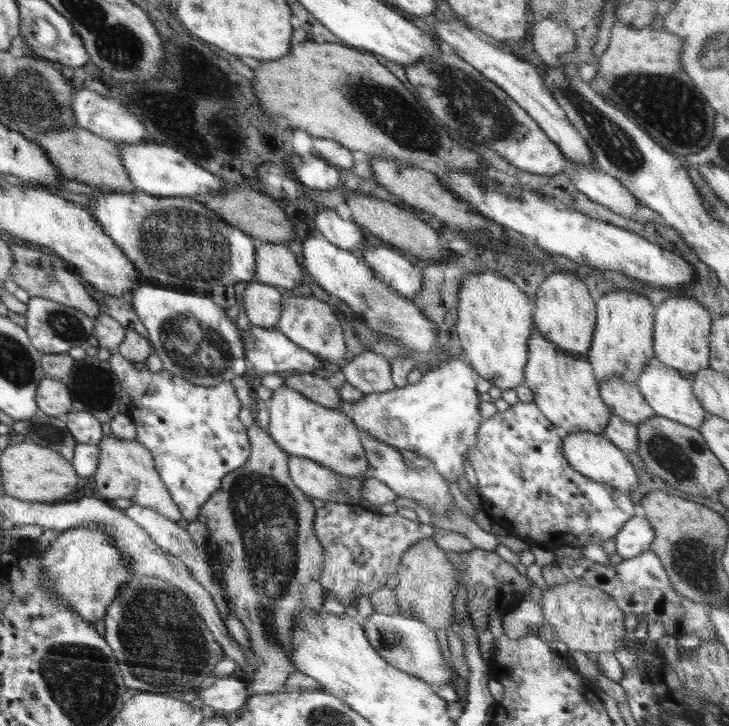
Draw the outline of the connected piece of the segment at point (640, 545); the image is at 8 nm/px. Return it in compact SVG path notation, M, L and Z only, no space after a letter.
M645 517L630 518L616 534L616 552L624 559L640 556L649 550L654 536L654 530Z

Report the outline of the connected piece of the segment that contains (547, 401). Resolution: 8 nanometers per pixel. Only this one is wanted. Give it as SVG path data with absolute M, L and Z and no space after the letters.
M533 327L529 336L528 362L524 369L525 385L534 393L534 404L558 428L562 435L573 432L601 434L611 412L599 393L598 381L587 358L566 354Z

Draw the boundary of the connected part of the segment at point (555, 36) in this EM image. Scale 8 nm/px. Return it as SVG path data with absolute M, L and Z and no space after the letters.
M544 17L533 28L532 44L539 58L547 66L563 67L564 64L560 62L559 56L576 50L576 36L570 25L552 17Z

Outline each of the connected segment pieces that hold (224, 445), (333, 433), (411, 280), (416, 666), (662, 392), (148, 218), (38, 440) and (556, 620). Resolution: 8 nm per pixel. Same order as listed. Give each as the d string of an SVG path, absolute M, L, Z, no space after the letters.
M111 351L108 364L117 376L123 392L131 397L128 412L136 425L136 439L150 452L158 477L168 489L174 504L179 506L182 518L189 523L197 520L201 506L220 489L222 480L241 468L250 457L251 444L247 428L239 419L242 406L232 381L221 382L212 387L198 386L167 370L152 372L144 367L136 369L132 361L126 360L116 351Z
M285 384L274 390L274 397L266 404L270 411L266 430L286 453L312 460L344 477L356 478L365 474L368 460L359 430L342 410L316 404Z
M366 243L358 251L358 258L379 276L395 292L404 297L412 297L422 288L421 264L409 262L405 256L384 246L367 247Z
M375 612L363 618L361 623L372 648L388 664L394 665L412 676L416 675L430 683L435 689L444 684L451 684L451 665L444 662L436 633L425 622L406 613L398 612L388 616Z
M653 358L647 363L643 374L637 378L636 385L655 414L675 420L684 426L699 429L705 419L705 410L702 408L700 401L694 396L692 379L679 374L680 371L670 368L658 359Z
M138 190L94 192L88 210L122 252L125 252L143 280L178 291L208 296L215 286L233 286L237 282L250 283L254 280L258 241L242 232L242 229L230 226L198 201L184 196L157 197Z
M39 413L29 419L15 420L10 430L16 435L25 436L26 441L61 453L67 460L72 460L74 456L77 442L67 430L66 420L62 415L53 417Z
M567 581L558 587L550 587L542 594L540 607L545 622L555 628L555 639L564 642L570 650L581 650L590 656L599 652L614 653L623 645L625 614L616 601L583 581Z

